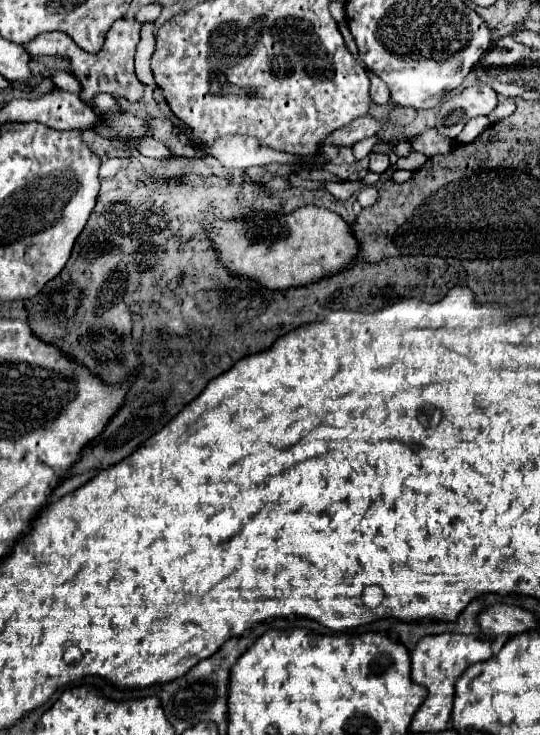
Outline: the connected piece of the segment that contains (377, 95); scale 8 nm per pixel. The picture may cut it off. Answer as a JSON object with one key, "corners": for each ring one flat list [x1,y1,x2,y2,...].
{"corners":[[370,74,370,80,372,80,372,88,370,88,372,100,378,100,378,104,388,104,388,86,386,86,386,82,382,82,376,74]]}

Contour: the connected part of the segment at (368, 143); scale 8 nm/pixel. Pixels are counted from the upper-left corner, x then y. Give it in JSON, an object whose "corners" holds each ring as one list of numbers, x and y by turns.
{"corners":[[372,136,372,138,364,138,364,140,356,142,356,144,352,146,352,154,354,154,354,158,356,158,356,160,360,160,360,158,368,156,368,154,372,152,372,148,374,148,378,142,380,142,380,138,378,138,378,136]]}

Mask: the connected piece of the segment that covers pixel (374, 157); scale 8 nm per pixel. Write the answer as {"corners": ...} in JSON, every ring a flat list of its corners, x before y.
{"corners":[[372,152,372,154,370,154,370,164,368,164,368,170,370,170,370,172,382,174,382,172,388,170,388,166,390,166,388,154,384,154,384,152]]}

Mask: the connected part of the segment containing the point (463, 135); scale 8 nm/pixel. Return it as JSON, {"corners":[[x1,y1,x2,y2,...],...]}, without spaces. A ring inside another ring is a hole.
{"corners":[[476,116,476,118,468,120,468,124,466,124,466,126,464,126,464,130,456,136,456,140,458,140,460,144,472,142,476,136,480,136,480,134,482,134,482,130,484,130,488,124,490,124,488,116]]}

